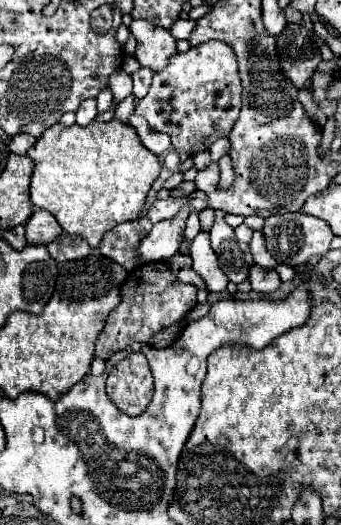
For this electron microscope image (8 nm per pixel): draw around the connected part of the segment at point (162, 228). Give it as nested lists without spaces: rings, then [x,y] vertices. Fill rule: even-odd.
[[[197,191],[193,201],[187,203],[179,211],[179,215],[175,215],[173,219],[165,219],[165,221],[155,223],[153,229],[149,231],[149,235],[143,237],[143,241],[137,247],[139,261],[151,263],[151,261],[167,261],[169,257],[173,257],[179,249],[179,239],[183,235],[187,215],[193,211],[203,211],[207,207],[209,207],[207,195],[203,191]]]

